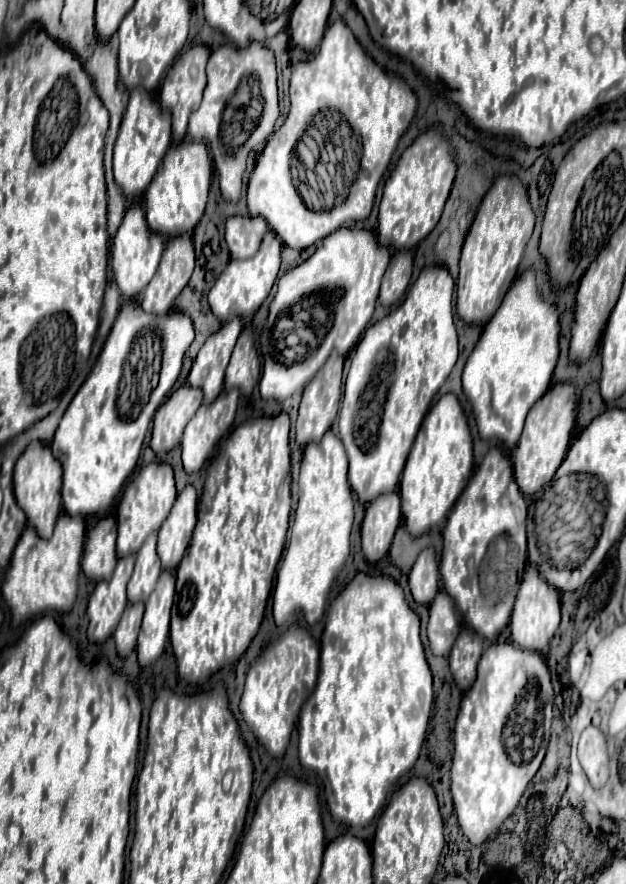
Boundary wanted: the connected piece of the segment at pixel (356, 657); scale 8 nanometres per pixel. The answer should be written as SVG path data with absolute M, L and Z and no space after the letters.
M356 575L332 601L326 619L318 685L306 701L298 723L300 765L326 783L324 797L336 823L366 827L382 811L388 795L414 767L422 751L434 705L432 673L420 639L420 619L408 607L400 585L390 577Z

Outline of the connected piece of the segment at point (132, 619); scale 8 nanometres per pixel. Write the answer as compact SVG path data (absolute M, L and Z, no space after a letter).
M144 605L126 607L126 613L122 615L118 629L114 631L114 641L116 641L116 649L118 649L120 657L128 657L136 649L138 631L142 625L142 615L144 615Z

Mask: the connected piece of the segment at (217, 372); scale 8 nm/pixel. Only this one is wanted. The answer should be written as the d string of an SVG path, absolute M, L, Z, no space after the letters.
M230 321L230 325L224 325L218 333L210 335L192 365L188 385L202 389L206 405L212 403L224 389L224 371L242 329L244 321Z

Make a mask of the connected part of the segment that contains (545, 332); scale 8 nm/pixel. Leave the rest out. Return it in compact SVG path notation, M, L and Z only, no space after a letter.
M526 271L484 327L462 373L464 393L484 441L500 439L506 447L516 447L530 407L548 391L558 359L558 331L556 307L536 295L536 273Z

